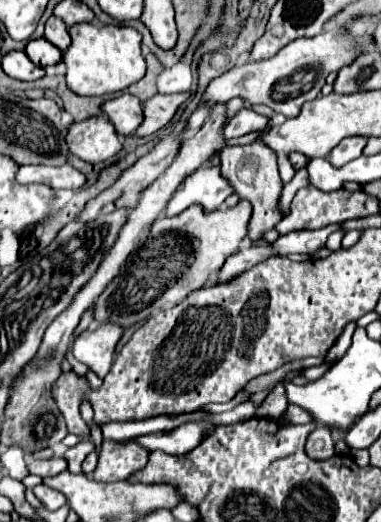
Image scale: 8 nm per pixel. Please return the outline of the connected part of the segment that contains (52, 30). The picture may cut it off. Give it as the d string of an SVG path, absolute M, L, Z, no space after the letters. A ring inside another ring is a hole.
M50 17L44 25L44 39L48 39L54 47L58 47L60 51L64 51L70 45L70 35L68 35L68 27L62 19Z

